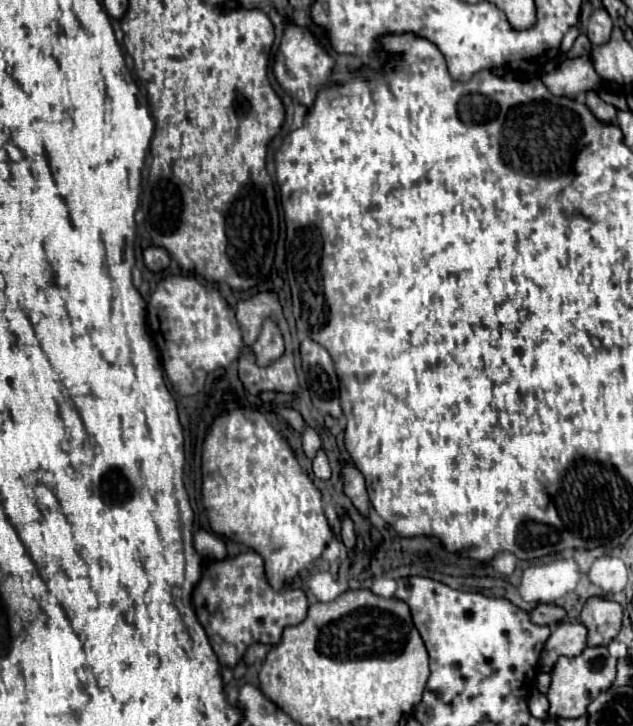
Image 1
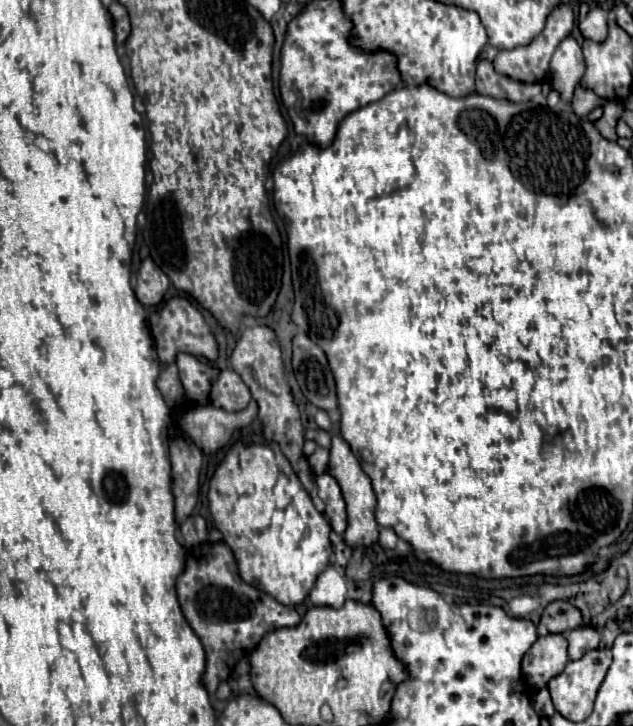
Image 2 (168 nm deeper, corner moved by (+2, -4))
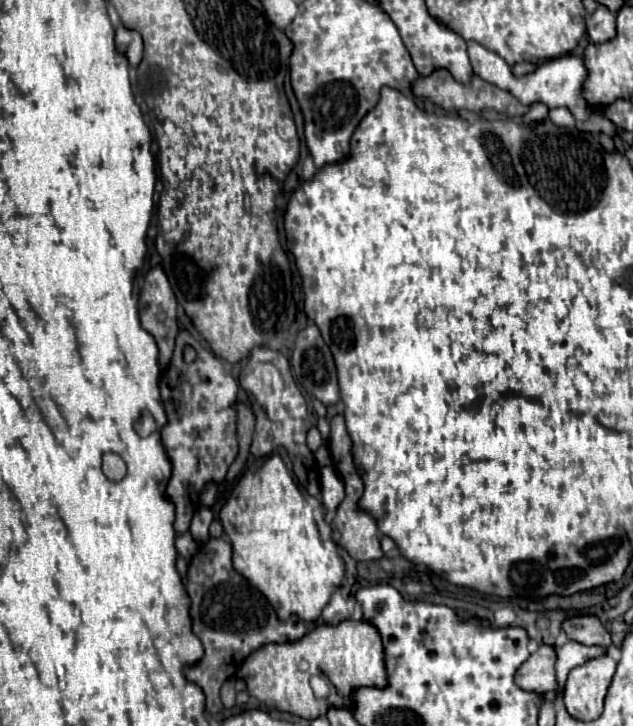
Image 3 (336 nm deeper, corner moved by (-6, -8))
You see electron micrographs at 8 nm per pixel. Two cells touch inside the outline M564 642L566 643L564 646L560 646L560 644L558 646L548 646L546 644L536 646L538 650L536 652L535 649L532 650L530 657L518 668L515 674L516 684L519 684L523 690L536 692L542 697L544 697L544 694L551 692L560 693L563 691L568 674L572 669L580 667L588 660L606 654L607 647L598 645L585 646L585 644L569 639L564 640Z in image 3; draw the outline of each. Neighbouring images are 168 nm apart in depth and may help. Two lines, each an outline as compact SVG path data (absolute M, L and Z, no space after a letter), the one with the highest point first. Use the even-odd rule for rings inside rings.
M564 640L564 646L556 646L557 661L556 661L556 678L559 684L559 691L563 691L568 674L572 669L580 667L580 665L598 658L606 654L607 647L598 645L585 646L575 640Z
M542 644L536 648L538 650L532 650L530 657L518 668L516 684L523 690L536 692L542 697L551 692L560 693L556 678L556 646Z

